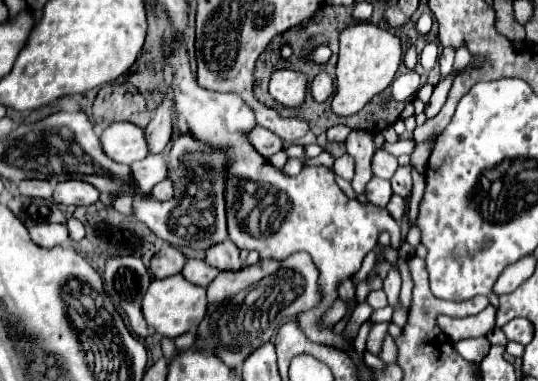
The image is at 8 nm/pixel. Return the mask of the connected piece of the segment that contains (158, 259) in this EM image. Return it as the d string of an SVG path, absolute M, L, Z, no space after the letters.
M167 244L151 258L149 272L153 274L153 278L167 278L167 276L179 274L183 264L185 264L185 256L177 248Z

